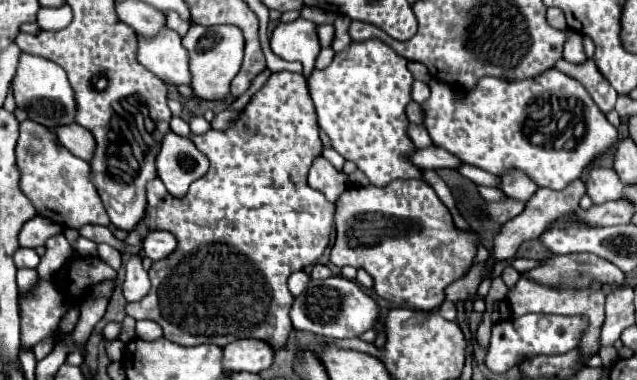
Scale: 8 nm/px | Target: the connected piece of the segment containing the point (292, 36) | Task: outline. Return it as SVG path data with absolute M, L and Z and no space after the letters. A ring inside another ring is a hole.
M298 18L290 24L280 22L270 38L270 48L276 56L288 62L300 62L304 66L302 76L310 78L314 72L314 62L320 52L318 36L316 36L316 26L314 22L306 18Z

